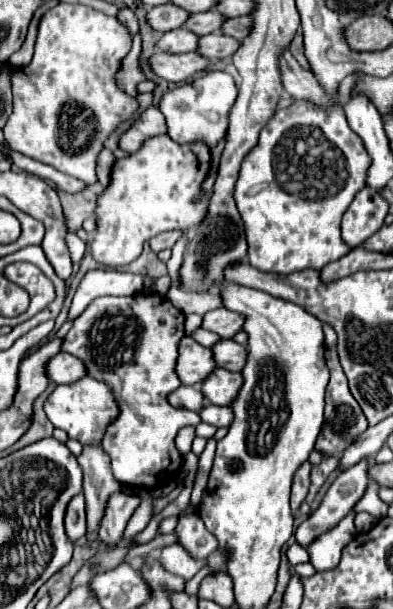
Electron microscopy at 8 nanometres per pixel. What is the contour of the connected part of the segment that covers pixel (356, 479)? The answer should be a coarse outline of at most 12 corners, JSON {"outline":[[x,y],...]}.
{"outline":[[367,460],[341,472],[295,530],[309,546],[363,496]]}

